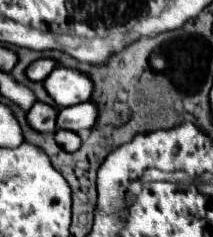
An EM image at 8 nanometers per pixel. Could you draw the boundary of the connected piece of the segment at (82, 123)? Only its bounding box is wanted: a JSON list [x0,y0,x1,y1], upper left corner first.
[56,102,96,132]

